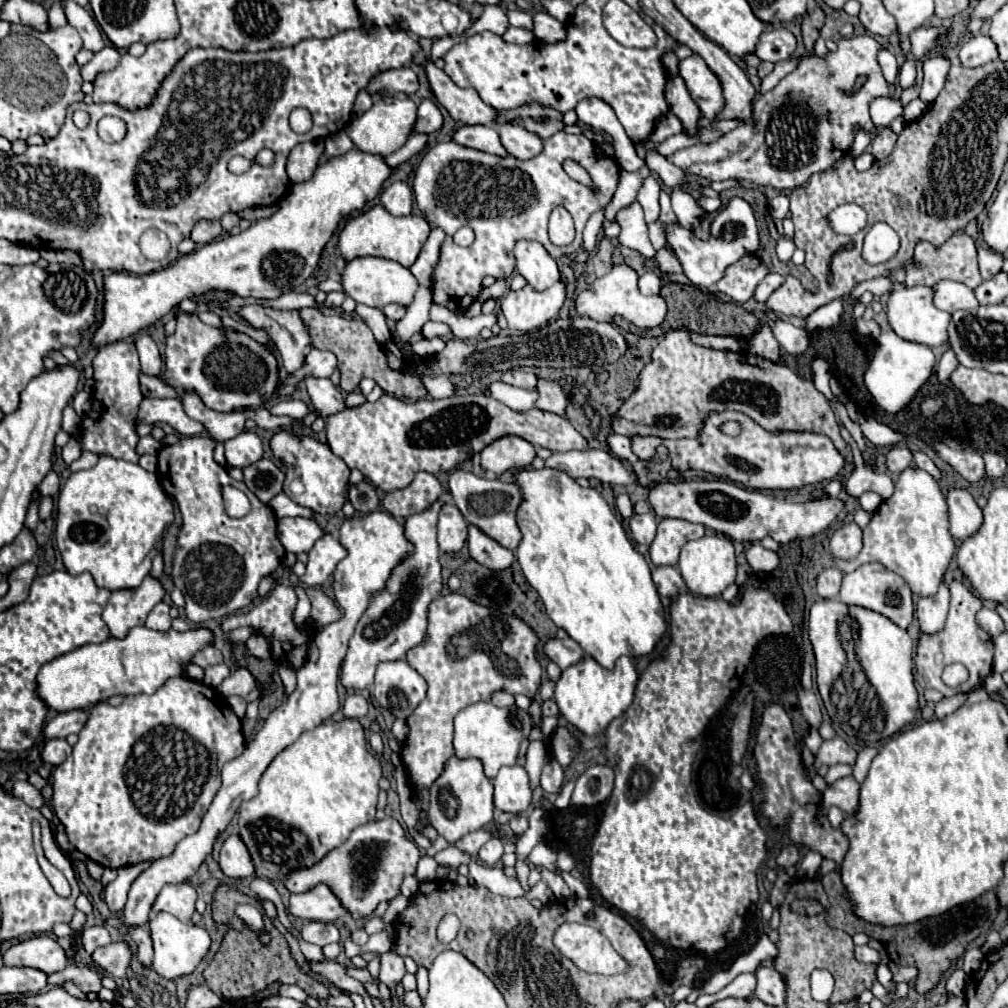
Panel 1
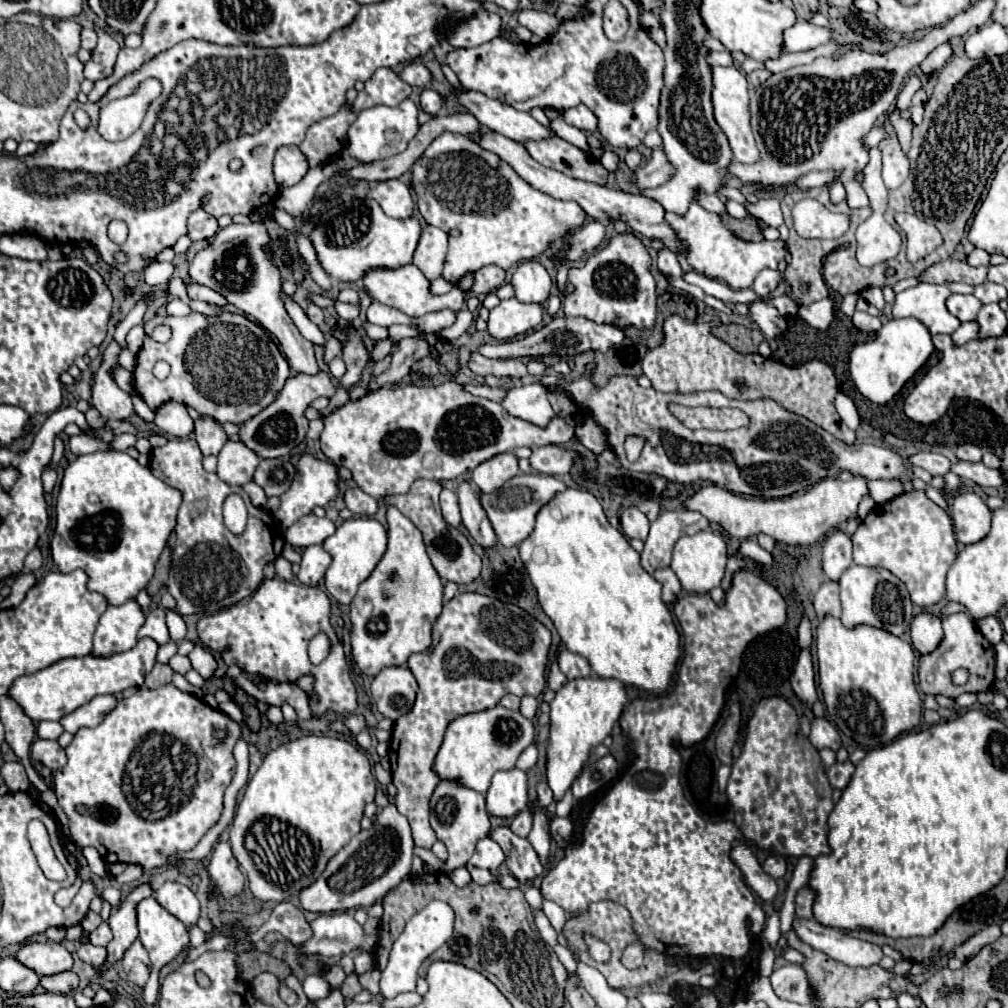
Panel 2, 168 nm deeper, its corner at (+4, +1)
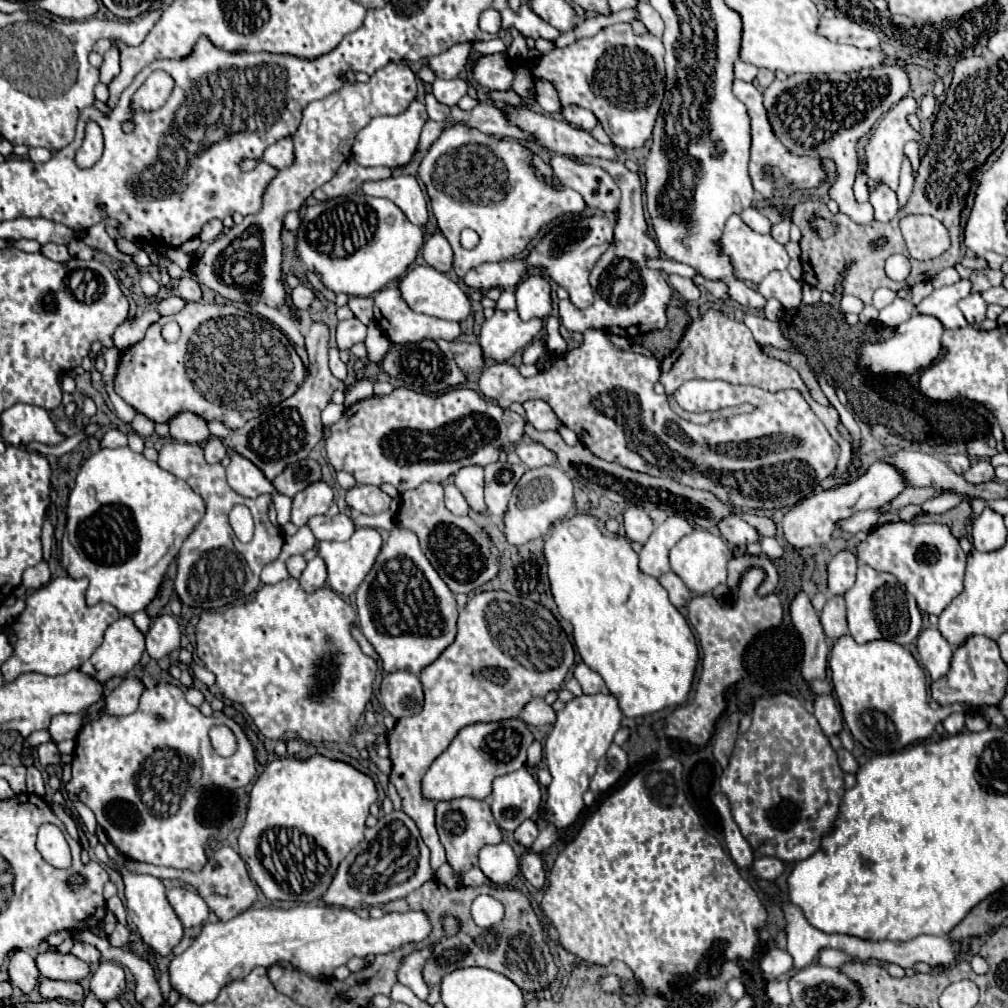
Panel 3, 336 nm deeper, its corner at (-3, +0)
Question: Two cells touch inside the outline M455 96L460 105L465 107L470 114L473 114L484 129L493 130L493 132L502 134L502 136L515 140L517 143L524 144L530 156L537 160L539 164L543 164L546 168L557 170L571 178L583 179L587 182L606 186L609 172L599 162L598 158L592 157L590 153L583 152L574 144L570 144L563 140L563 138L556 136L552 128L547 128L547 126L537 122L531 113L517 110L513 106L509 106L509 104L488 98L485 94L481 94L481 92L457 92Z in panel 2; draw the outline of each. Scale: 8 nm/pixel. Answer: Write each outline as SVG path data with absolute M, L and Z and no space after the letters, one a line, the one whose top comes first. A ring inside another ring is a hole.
M457 92L455 96L460 105L473 114L484 129L493 130L517 143L545 140L556 135L552 128L537 122L531 113L488 98L481 92Z
M559 136L524 142L530 156L546 168L557 170L571 178L606 186L609 172L590 153L579 150Z

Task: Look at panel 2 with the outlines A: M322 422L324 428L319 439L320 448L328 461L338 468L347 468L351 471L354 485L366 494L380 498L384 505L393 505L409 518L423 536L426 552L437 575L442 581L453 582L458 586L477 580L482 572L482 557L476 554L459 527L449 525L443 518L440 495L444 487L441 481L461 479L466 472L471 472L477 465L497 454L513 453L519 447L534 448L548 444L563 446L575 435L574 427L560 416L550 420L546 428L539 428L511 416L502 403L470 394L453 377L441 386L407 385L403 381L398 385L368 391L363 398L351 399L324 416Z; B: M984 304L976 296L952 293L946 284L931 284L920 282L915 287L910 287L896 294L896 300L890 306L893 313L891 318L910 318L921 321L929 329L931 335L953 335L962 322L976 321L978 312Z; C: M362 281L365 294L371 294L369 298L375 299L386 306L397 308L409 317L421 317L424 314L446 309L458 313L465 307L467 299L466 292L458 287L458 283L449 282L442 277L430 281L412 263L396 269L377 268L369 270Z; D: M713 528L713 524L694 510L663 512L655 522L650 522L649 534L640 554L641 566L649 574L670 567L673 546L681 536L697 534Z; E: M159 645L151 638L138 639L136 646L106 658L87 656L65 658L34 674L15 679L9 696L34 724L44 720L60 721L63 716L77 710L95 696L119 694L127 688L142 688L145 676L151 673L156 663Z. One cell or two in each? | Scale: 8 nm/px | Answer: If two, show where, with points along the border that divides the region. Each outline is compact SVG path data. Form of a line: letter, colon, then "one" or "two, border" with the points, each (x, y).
A: two, border (440, 482), (437, 479), (418, 478), (404, 493), (387, 495), (381, 500)
B: two, border (951, 292), (945, 300), (945, 305), (961, 322)
C: two, border (431, 281), (429, 289), (435, 294), (444, 293), (453, 287), (457, 287)
D: one
E: one

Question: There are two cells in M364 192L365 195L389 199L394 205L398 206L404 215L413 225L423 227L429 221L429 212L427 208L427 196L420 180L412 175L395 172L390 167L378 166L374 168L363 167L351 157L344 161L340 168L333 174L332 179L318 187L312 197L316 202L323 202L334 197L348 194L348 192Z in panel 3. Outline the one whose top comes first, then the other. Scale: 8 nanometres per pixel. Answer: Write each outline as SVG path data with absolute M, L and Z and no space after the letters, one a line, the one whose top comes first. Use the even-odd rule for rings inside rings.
M351 157L340 165L330 181L318 187L311 196L316 202L323 202L348 192L359 192L364 182L388 179L393 177L394 172L390 167L363 167Z
M394 172L388 179L364 182L360 191L372 197L389 199L413 225L423 227L429 221L424 187L412 175Z

